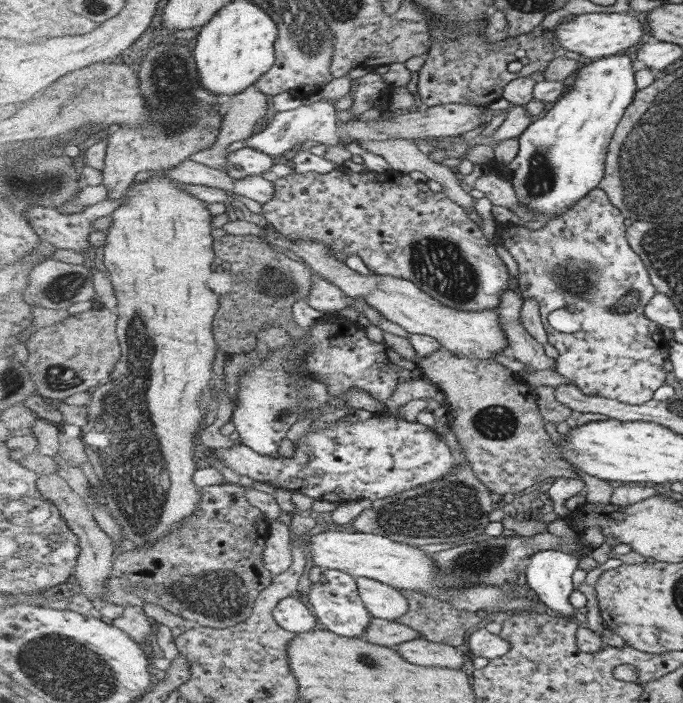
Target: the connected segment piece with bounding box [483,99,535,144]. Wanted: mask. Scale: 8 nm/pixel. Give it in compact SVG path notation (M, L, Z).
M502 99L493 104L492 107L501 111L507 110L507 115L500 126L493 133L483 134L496 144L507 138L519 138L535 120L525 105L512 104Z

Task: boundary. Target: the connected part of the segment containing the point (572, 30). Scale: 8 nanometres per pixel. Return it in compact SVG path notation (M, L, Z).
M634 12L622 13L584 13L575 16L570 22L563 22L555 27L556 41L559 47L578 53L587 58L604 59L605 57L619 55L645 38L650 32L647 22L635 18Z

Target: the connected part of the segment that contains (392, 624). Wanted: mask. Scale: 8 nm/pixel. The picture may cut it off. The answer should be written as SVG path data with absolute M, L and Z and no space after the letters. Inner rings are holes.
M374 617L362 639L371 644L394 648L411 640L422 639L422 634L417 629L399 621Z

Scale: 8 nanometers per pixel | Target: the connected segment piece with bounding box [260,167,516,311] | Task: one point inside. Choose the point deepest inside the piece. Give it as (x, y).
(400, 227)

